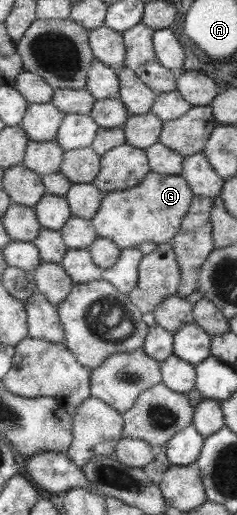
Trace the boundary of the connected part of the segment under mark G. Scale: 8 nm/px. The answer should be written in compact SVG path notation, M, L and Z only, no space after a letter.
M151 171L132 189L108 192L92 222L100 237L112 239L122 249L136 247L143 242L170 243L183 226L194 198L189 182L181 174Z

